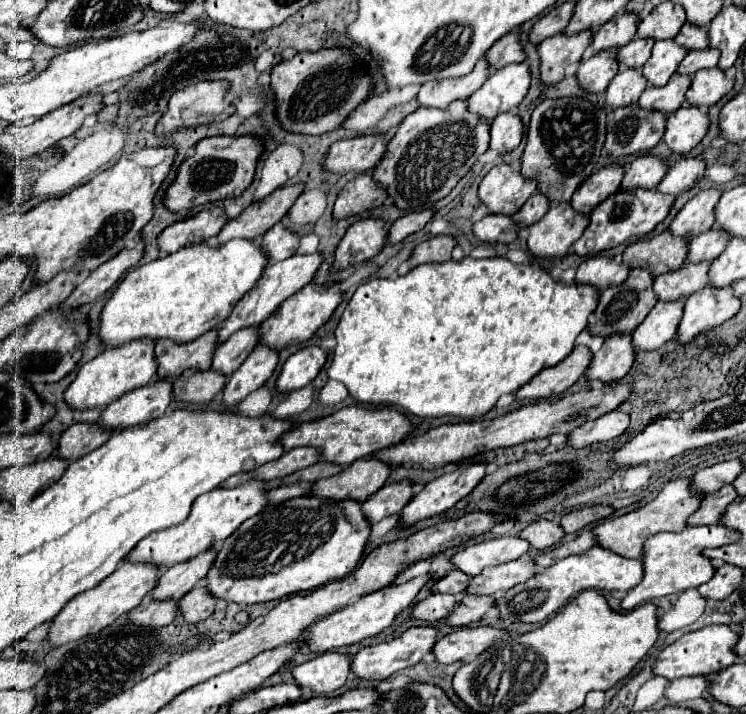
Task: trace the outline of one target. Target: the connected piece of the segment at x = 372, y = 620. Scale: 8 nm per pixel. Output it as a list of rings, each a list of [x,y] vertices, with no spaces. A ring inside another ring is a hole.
[[[428,574],[412,578],[404,584],[392,586],[392,588],[380,588],[372,594],[360,596],[358,600],[354,600],[354,604],[348,604],[346,608],[342,608],[342,612],[334,612],[334,616],[326,616],[326,620],[318,620],[318,624],[312,624],[312,628],[308,628],[302,638],[298,638],[304,646],[308,646],[312,652],[322,654],[322,652],[330,652],[336,650],[340,646],[348,646],[354,642],[360,642],[364,638],[376,636],[380,634],[384,628],[388,628],[396,614],[400,614],[402,610],[406,610],[408,606],[412,606],[416,594],[420,592],[420,588],[430,580]]]

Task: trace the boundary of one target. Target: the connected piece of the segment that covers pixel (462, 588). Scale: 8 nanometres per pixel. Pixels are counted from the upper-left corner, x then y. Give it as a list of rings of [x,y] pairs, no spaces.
[[[452,570],[448,572],[444,578],[436,580],[432,584],[432,592],[444,592],[444,594],[464,594],[466,592],[466,584],[470,582],[470,576],[466,576],[460,570]]]

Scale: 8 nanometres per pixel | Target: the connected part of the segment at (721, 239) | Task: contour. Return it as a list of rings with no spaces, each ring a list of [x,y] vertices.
[[[710,228],[710,230],[702,232],[702,236],[696,236],[690,242],[688,260],[692,260],[692,262],[714,260],[724,252],[726,244],[728,244],[726,236],[722,236],[722,232],[718,232],[718,228]]]

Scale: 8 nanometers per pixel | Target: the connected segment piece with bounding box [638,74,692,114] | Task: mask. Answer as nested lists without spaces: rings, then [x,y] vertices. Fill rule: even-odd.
[[[674,74],[666,86],[662,88],[656,88],[656,86],[648,86],[638,104],[642,108],[648,108],[648,110],[660,110],[660,112],[674,112],[678,110],[684,102],[686,102],[686,90],[690,88],[690,82],[692,82],[692,76],[680,76],[680,74]]]

